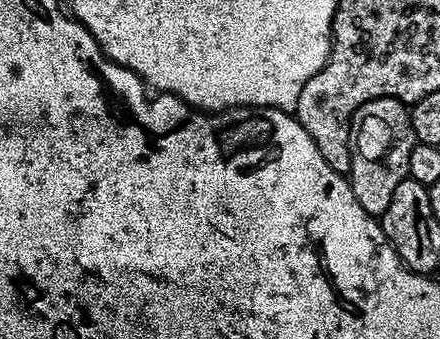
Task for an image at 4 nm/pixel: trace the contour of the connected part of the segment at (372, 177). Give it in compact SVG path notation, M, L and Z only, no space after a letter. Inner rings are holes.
M382 96L365 102L351 118L351 143L354 155L351 157L349 179L353 194L366 212L382 218L385 210L389 210L393 190L408 179L409 154L413 154L417 143L408 105L394 96Z

